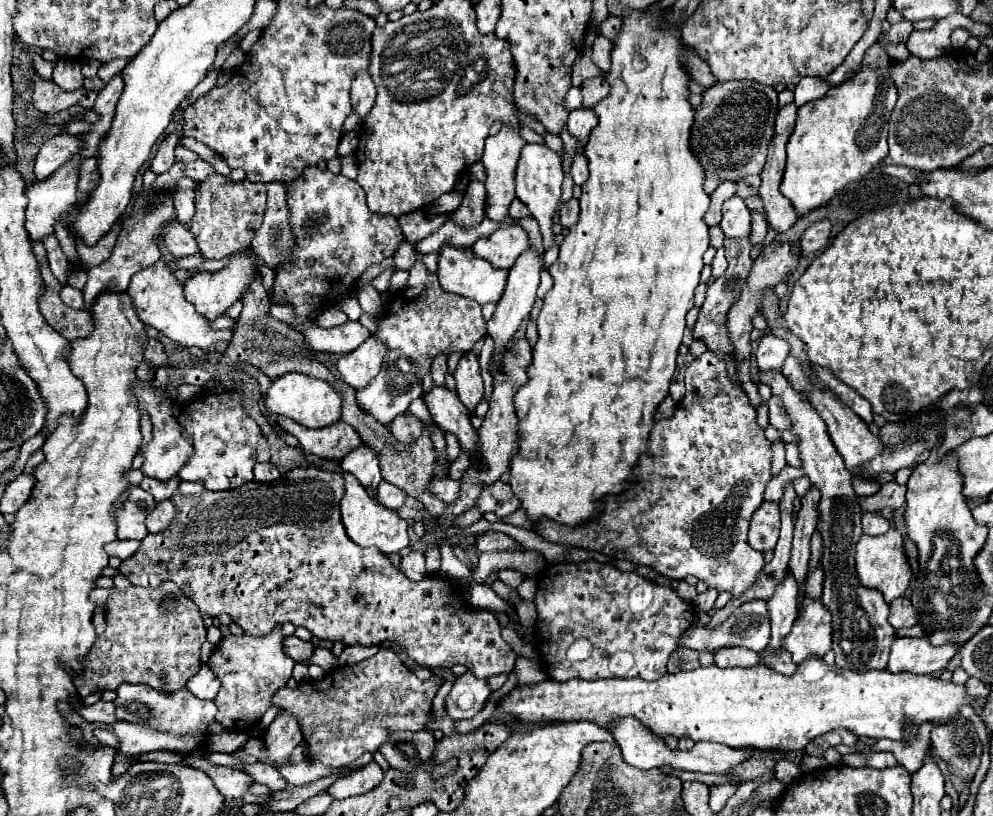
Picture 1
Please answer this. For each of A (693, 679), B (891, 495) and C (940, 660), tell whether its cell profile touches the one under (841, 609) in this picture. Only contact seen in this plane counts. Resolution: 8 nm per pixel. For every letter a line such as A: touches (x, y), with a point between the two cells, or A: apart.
A: touches (858, 671)
B: touches (859, 506)
C: touches (889, 652)

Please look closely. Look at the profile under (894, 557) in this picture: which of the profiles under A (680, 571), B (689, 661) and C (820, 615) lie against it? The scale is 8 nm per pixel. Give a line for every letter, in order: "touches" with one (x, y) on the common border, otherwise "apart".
A: apart
B: apart
C: apart

